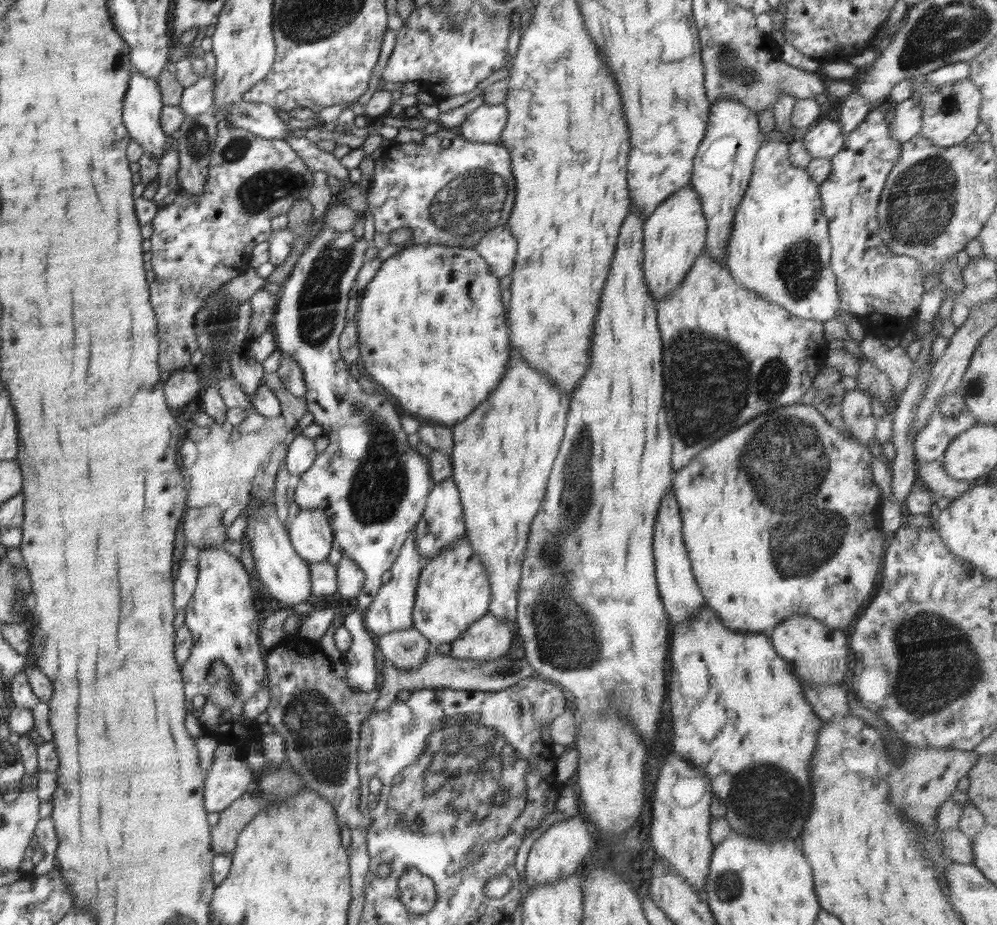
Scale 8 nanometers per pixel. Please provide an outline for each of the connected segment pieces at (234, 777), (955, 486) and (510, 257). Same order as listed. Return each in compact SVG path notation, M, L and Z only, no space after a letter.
M219 744L212 765L204 780L204 808L206 812L219 812L228 808L248 789L253 770L239 756L233 744Z
M939 460L920 463L917 481L926 484L928 490L933 493L935 500L944 497L951 501L958 499L962 493L966 493L973 484L972 481L956 480L950 477Z
M496 225L486 231L474 249L488 263L494 276L500 279L511 274L517 255L517 240L507 225Z

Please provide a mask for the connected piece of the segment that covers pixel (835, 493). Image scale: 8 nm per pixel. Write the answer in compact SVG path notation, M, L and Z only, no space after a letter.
M800 402L791 406L778 407L778 410L774 410L774 412L764 412L762 416L756 416L748 424L744 424L714 441L711 446L690 460L690 463L684 468L673 473L674 495L676 495L680 509L684 544L691 560L694 578L700 587L705 604L718 612L718 617L722 619L726 628L732 631L742 631L742 633L769 635L780 621L792 615L814 617L816 620L842 631L852 626L852 622L859 616L860 608L866 604L868 596L872 596L872 592L874 592L874 582L882 573L883 558L888 541L888 537L882 534L881 509L883 504L880 503L881 490L872 474L872 462L873 455L867 446L833 428L814 406Z

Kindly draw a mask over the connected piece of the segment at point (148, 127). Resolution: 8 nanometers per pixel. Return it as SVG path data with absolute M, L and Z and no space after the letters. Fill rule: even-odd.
M133 69L126 91L125 123L129 135L140 143L143 152L162 158L167 135L160 126L163 107L158 81Z

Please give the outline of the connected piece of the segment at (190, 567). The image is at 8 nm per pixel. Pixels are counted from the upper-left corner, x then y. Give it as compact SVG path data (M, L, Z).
M186 544L186 561L181 564L180 571L174 580L174 609L178 612L186 608L197 584L198 570L196 570L196 560L198 560L198 548Z

